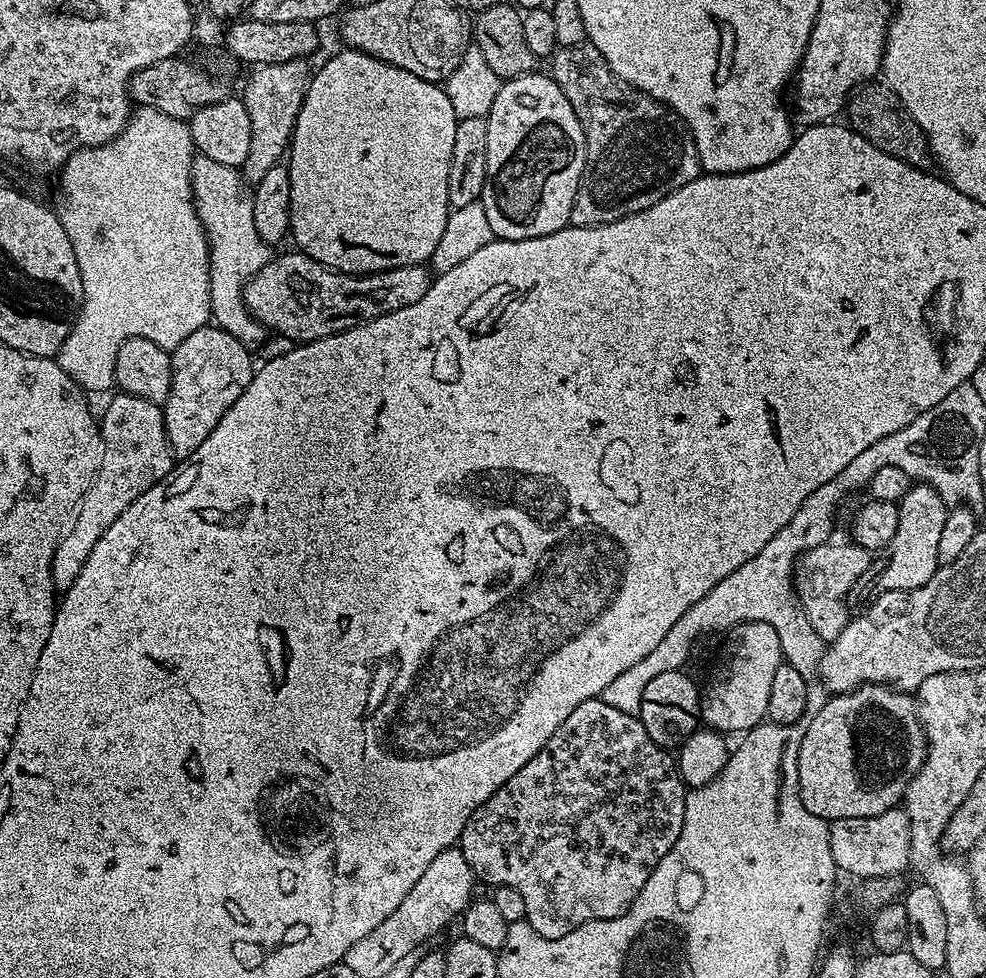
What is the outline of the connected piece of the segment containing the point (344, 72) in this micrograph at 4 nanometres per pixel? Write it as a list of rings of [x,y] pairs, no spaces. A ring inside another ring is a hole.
[[[343,50],[337,56],[332,56],[320,69],[315,69],[314,75],[309,79],[308,92],[304,96],[304,101],[300,107],[300,113],[296,119],[296,129],[292,131],[290,141],[290,155],[287,157],[288,173],[290,174],[290,236],[294,241],[295,247],[299,251],[305,252],[310,258],[314,258],[320,264],[332,269],[333,272],[349,272],[355,276],[365,276],[367,272],[385,272],[386,270],[394,270],[398,266],[414,266],[415,264],[427,265],[432,259],[438,241],[442,239],[442,230],[446,230],[446,218],[450,214],[450,205],[448,203],[448,175],[450,174],[450,154],[454,150],[454,130],[456,129],[457,118],[454,114],[454,106],[450,106],[450,98],[447,91],[439,83],[431,80],[423,80],[414,74],[410,74],[406,70],[402,70],[393,64],[382,62],[378,58],[374,58],[365,52],[357,52],[355,50]]]

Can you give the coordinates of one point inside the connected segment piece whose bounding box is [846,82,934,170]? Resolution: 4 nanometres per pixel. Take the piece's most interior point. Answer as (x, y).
(874, 111)

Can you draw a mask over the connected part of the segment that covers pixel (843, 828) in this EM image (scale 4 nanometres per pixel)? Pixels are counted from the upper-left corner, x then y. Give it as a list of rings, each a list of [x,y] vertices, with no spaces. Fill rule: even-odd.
[[[897,806],[882,814],[874,814],[870,818],[842,818],[833,820],[828,825],[830,834],[830,850],[836,859],[837,869],[848,876],[856,876],[857,881],[878,878],[879,876],[900,876],[903,868],[910,864],[910,818],[903,807]]]

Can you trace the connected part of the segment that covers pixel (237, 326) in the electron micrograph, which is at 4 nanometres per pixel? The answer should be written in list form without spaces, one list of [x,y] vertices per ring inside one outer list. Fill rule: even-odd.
[[[197,155],[192,162],[192,200],[208,239],[211,323],[238,338],[242,346],[256,350],[266,337],[266,329],[246,310],[244,287],[251,276],[266,266],[274,252],[258,238],[249,185],[244,183],[237,169],[222,166],[222,162],[214,162],[214,158]]]

